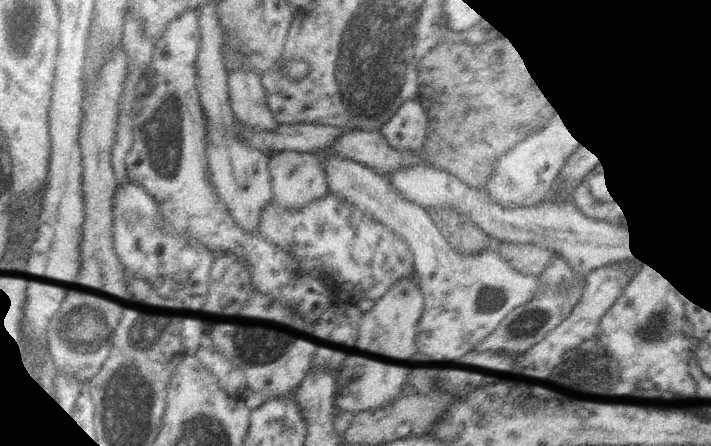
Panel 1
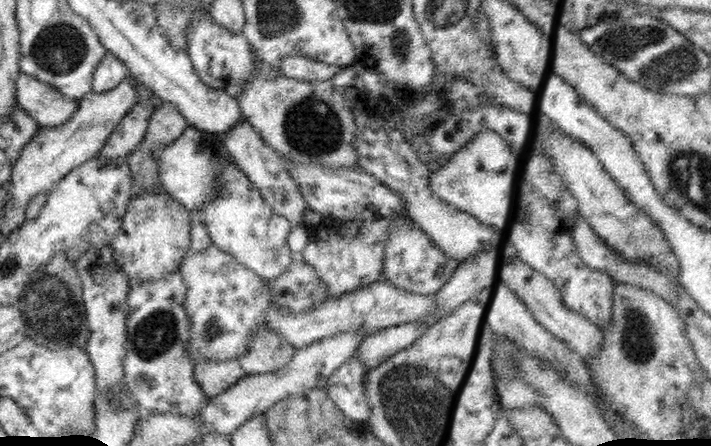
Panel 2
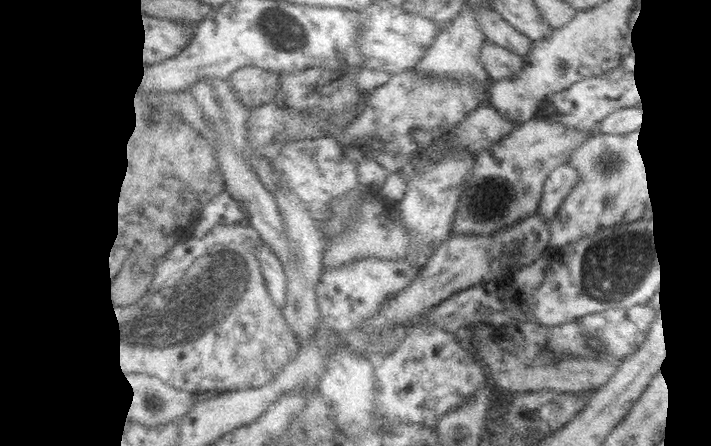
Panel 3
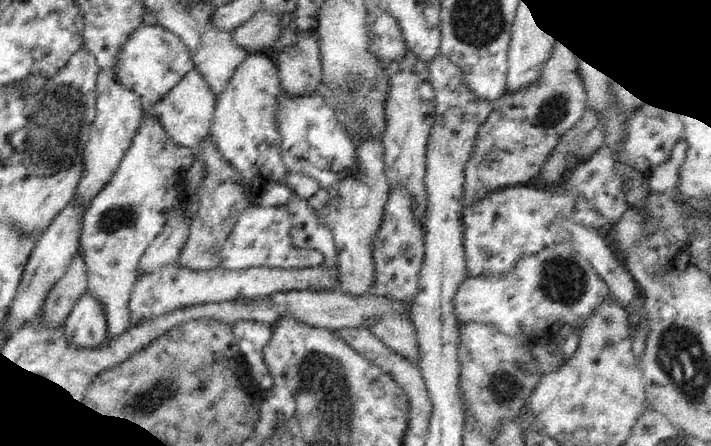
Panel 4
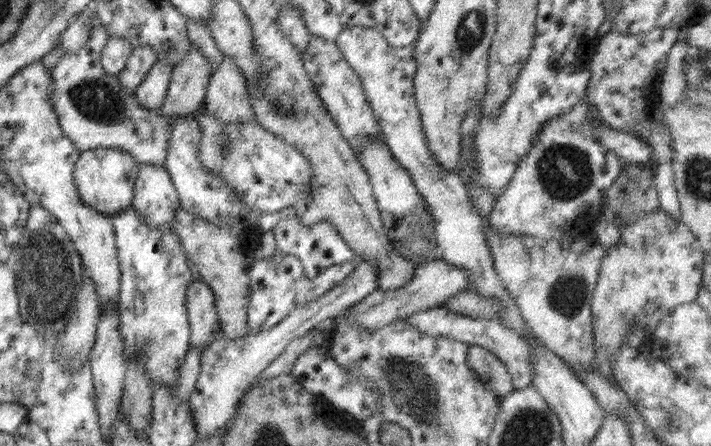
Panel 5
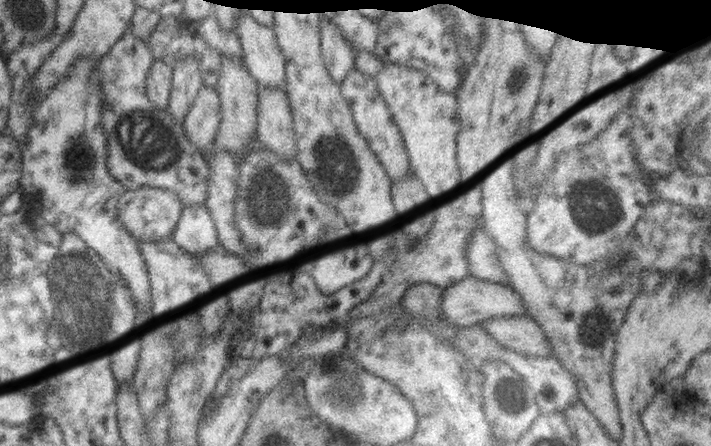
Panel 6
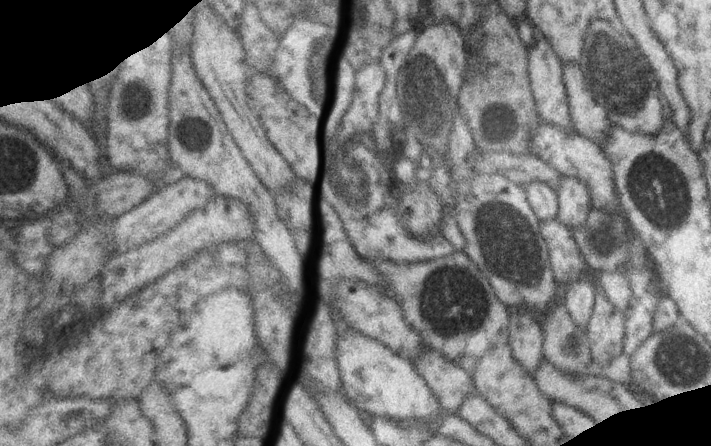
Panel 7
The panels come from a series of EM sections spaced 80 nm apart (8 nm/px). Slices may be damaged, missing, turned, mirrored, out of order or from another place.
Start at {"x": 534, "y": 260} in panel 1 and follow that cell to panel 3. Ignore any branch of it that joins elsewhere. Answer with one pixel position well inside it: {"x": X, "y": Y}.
{"x": 254, "y": 88}

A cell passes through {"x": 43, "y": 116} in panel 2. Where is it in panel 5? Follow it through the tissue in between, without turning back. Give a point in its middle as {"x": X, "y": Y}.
{"x": 94, "y": 110}

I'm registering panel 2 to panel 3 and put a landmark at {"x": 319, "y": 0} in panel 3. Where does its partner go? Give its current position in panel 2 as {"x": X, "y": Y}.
{"x": 118, "y": 301}

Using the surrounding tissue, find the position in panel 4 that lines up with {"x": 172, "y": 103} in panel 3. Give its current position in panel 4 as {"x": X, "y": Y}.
{"x": 139, "y": 344}

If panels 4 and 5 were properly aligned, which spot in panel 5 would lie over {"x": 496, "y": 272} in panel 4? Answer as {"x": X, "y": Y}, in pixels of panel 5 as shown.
{"x": 502, "y": 196}

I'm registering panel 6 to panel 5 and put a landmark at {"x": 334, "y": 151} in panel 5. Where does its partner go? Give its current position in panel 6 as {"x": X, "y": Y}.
{"x": 379, "y": 211}

